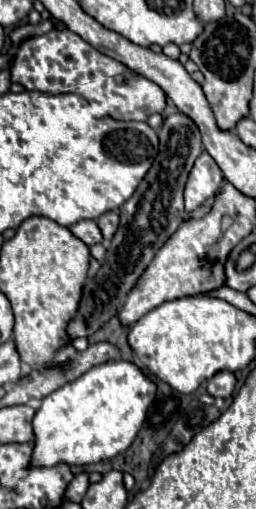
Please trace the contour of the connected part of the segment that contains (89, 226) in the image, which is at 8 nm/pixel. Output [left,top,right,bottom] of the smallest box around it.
[69,220,103,246]

